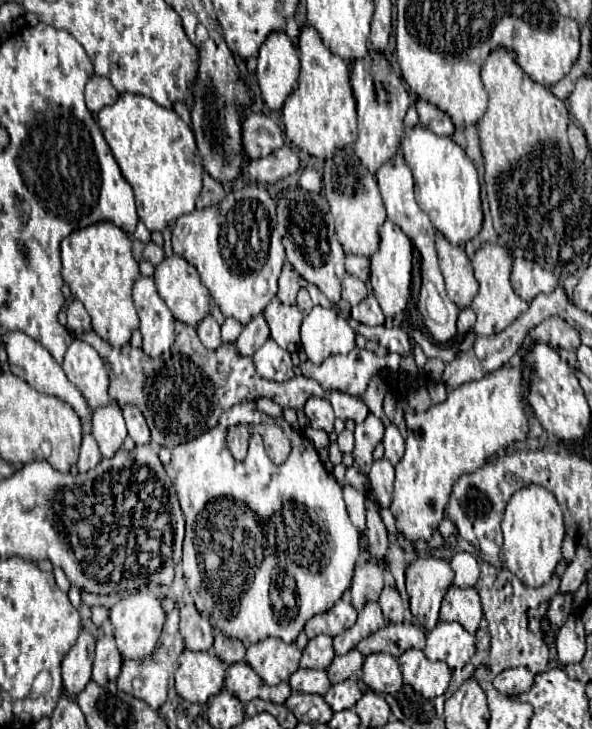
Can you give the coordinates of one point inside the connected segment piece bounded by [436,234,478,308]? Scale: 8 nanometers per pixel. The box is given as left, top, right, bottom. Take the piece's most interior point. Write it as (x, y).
(461, 285)

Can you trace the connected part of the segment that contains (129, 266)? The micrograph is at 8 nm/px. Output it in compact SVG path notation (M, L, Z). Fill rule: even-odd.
M96 222L66 236L60 244L60 252L62 252L60 254L62 278L70 286L72 296L80 300L88 310L92 318L92 330L112 346L124 346L126 342L130 342L132 332L138 328L138 314L132 302L132 286L140 278L140 270L138 270L138 262L132 256L128 234L122 232L118 226L114 226L112 222Z

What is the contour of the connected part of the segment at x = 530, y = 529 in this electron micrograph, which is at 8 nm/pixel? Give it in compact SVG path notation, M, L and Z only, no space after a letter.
M542 486L522 488L510 498L506 506L502 532L504 532L506 568L510 568L510 572L518 576L526 586L538 588L546 584L552 578L556 564L562 560L564 522L556 498Z

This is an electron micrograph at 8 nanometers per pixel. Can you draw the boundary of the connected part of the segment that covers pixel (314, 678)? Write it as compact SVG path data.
M300 668L290 676L290 686L292 686L292 692L324 696L330 688L330 680L328 680L326 670L304 670L304 668Z

